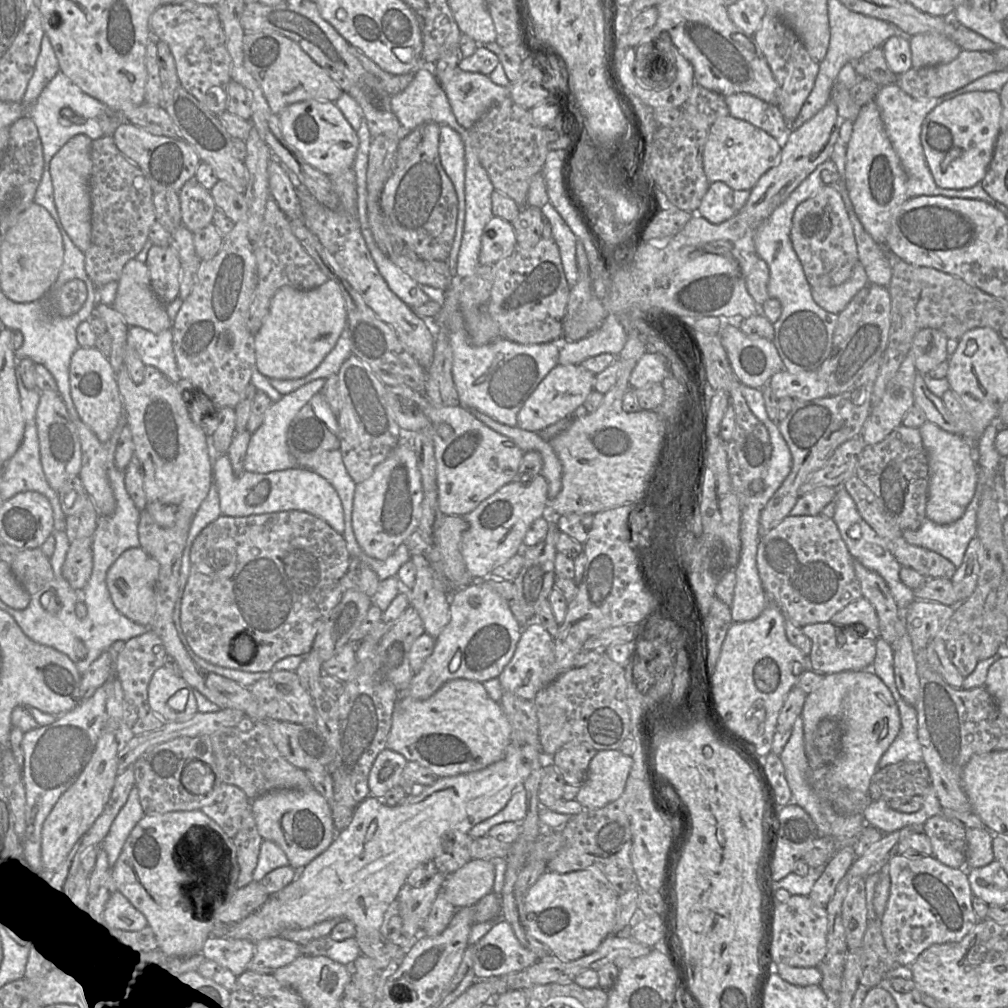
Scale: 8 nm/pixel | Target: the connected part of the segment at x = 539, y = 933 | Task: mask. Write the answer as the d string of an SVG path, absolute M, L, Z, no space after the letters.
M596 867L568 873L546 870L524 897L525 927L534 939L546 945L562 961L576 960L595 951L606 937L613 934L617 899L612 885Z

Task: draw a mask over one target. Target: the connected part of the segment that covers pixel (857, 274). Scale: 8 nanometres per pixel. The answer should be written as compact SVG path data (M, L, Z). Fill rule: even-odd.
M858 260L849 279L838 286L812 289L812 297L822 309L838 315L854 296L867 285L870 284L865 269Z

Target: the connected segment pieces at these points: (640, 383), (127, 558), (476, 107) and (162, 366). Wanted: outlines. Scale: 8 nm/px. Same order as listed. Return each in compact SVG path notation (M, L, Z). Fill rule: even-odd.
M646 352L637 362L630 378L630 389L641 389L662 383L666 376L665 359L658 353Z
M140 546L123 552L106 576L107 587L117 610L135 623L151 626L155 614L155 587L159 572L158 561Z
M454 70L454 75L448 83L440 83L445 90L459 125L469 130L476 121L495 103L510 96L509 86L499 86L491 81L489 76L460 70Z
M129 327L128 338L145 366L157 368L174 384L182 379L173 350L172 328L154 334L141 327Z

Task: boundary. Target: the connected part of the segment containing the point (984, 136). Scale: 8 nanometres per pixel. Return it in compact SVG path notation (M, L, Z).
M972 91L938 104L927 114L920 139L926 163L938 187L967 189L980 184L993 156L1001 110L997 91Z

